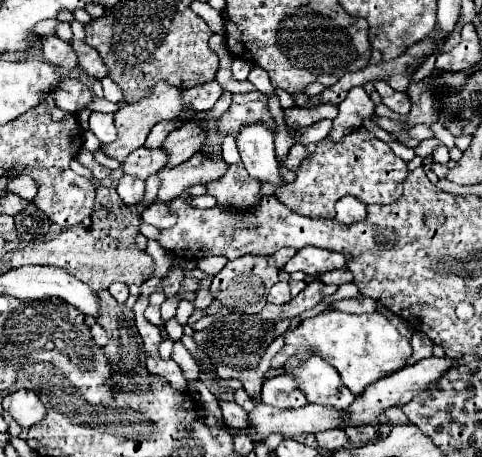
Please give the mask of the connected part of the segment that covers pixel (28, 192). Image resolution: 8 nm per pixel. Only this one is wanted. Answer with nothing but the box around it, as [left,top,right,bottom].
[6,175,37,201]

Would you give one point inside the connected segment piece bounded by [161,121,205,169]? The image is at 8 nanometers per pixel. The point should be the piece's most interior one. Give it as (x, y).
(180, 144)

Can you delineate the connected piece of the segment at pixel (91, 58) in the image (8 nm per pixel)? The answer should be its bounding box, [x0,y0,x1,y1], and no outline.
[71,21,107,79]

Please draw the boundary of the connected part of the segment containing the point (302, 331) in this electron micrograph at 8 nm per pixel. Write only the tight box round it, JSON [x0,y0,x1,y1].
[271,311,411,395]

